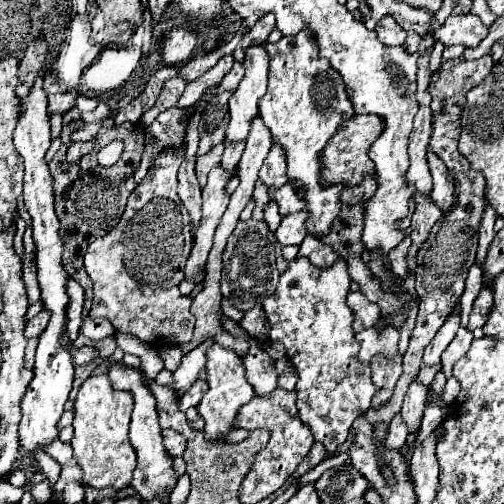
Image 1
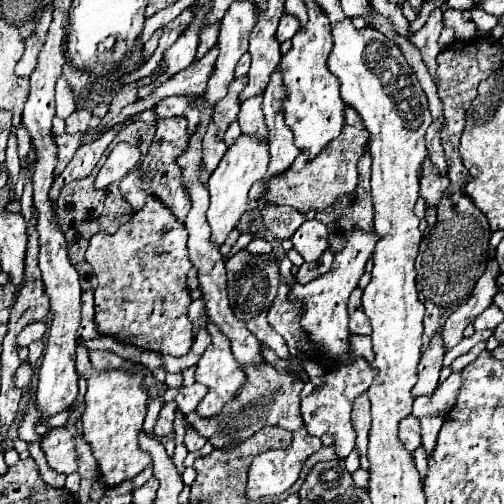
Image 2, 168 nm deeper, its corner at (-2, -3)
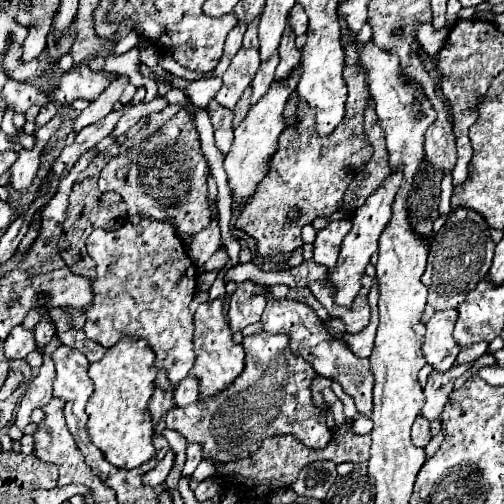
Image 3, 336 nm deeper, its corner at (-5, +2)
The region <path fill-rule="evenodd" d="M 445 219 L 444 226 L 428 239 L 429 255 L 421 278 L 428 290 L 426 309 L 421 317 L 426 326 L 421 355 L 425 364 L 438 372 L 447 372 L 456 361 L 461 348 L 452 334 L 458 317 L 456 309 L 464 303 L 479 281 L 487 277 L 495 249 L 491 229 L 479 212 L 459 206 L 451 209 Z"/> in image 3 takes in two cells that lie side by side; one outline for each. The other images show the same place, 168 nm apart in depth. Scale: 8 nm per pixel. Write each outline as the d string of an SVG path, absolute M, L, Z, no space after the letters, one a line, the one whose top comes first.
M459 206L445 216L444 226L429 237L429 255L421 282L428 290L426 309L421 320L428 323L435 312L457 309L479 281L487 277L492 264L495 243L491 240L491 229L482 214Z
M456 309L440 310L432 315L428 323L425 323L421 355L425 364L432 366L433 371L447 372L456 361L456 355L461 348L452 334L457 317Z

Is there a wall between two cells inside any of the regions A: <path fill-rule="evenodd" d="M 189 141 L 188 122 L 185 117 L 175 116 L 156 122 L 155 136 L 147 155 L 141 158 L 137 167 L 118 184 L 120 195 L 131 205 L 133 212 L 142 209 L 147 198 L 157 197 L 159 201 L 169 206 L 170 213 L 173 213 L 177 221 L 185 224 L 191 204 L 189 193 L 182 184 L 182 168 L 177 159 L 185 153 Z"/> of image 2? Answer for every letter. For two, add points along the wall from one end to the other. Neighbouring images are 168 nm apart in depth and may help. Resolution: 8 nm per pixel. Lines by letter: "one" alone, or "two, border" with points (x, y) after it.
A: one

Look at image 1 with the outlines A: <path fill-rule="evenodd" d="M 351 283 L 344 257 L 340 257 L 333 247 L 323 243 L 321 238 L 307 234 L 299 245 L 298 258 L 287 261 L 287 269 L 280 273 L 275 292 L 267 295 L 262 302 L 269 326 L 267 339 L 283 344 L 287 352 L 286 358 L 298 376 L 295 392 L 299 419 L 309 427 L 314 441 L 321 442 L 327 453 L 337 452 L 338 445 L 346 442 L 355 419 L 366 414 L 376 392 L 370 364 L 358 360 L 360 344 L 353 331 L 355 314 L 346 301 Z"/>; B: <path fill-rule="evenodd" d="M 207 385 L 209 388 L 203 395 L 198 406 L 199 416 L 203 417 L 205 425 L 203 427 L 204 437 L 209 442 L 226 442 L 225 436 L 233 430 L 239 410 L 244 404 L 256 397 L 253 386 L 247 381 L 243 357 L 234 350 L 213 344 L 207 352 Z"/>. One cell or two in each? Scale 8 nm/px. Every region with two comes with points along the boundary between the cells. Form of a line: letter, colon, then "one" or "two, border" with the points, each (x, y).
A: two, border (339, 256), (327, 267), (318, 267), (304, 256), (298, 257)
B: one

